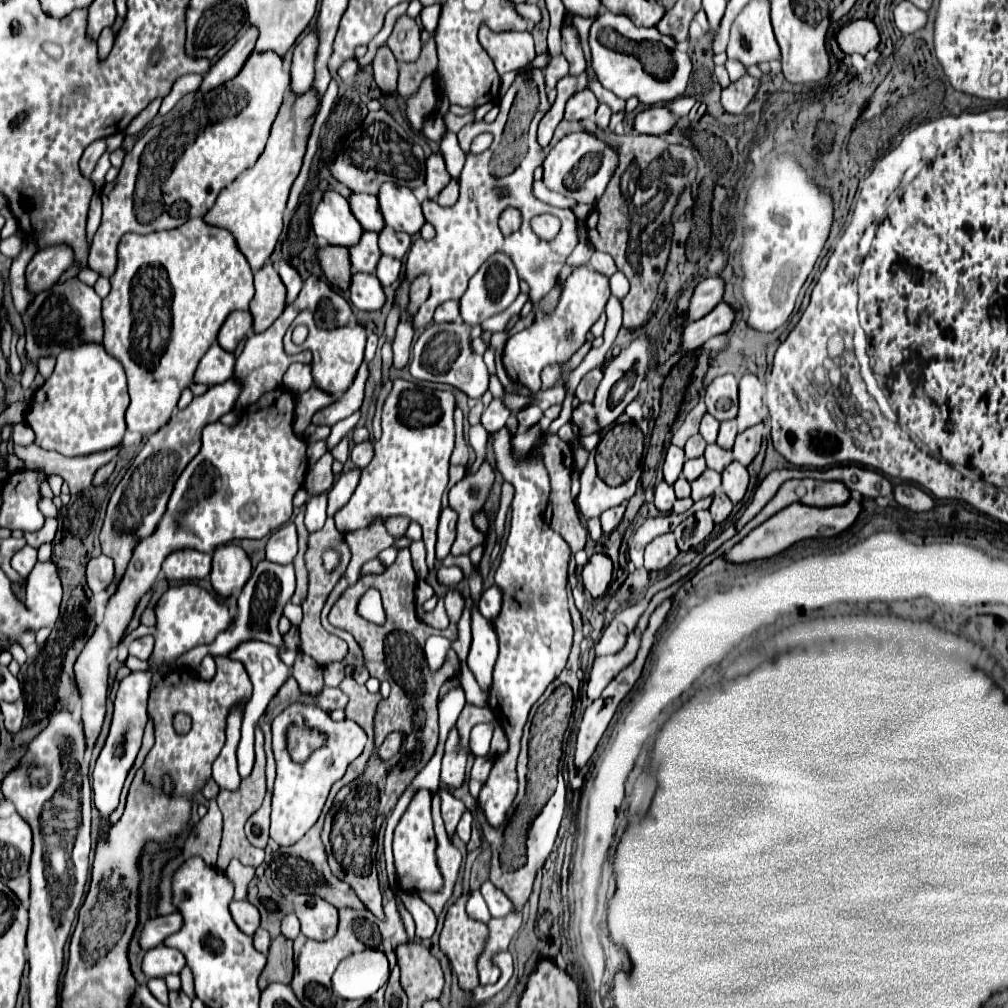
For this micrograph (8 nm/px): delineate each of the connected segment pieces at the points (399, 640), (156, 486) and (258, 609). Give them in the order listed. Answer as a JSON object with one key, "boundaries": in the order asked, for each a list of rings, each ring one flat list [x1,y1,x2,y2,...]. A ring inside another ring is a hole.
{"boundaries":[[[403,549,403,551,399,551,397,561,393,565,389,565,381,575,365,575,363,579,359,579,356,584,351,585,341,595,341,599,333,605,333,609,329,613,329,621,335,627,349,631,355,637,355,641,361,645,371,677,378,680,387,679,391,683,391,695,387,699,379,701,379,709,375,713,375,747,379,747,381,741,385,739,385,735,389,735,391,731,401,731,401,735,403,735,403,745,401,745,399,753,393,757,393,761,379,761,377,749,375,749,371,761,367,763,367,779,375,781,373,787,377,789,377,795,381,795,385,799,389,797,385,803,381,803,377,807,375,827,381,827,381,823,387,817,387,811,393,809,399,795,403,795,403,791,411,785,415,775,433,757,437,743,439,743,437,697,439,697,441,685,459,673,459,657,453,649,449,649,441,669,429,671,423,651,419,647,423,647,427,637,431,637,431,635,441,635,441,637,447,637,449,641,457,639,457,623,461,619,465,599,456,588,449,589,445,595,444,604,447,615,451,619,451,625,443,631,437,631,417,619,415,583,417,583,417,575,411,565,409,549],[367,589,379,589,379,593,381,593,383,609,385,609,385,617,387,617,383,625,375,625,357,613,359,599,363,597,363,593]],[[227,379,227,381,221,383,221,385,213,385,213,387,209,387,209,391,207,391,205,395,195,397,195,399,189,403,187,409,175,413,175,415,169,419,169,423,163,425,157,433,153,433,153,435,147,437,145,447,143,447,143,449,139,451,139,455,133,459,131,467,127,469,127,473,123,475,121,483,117,485,117,489,113,491,113,495,111,495,111,499,109,499,107,515,105,515,105,521,103,521,101,535,99,535,101,553,107,555,107,557,111,557,111,559,115,561,115,581,107,587,107,597,115,595,115,591,117,591,117,587,119,587,119,581,123,579,123,573,125,573,125,569,127,569,127,565,129,565,129,559,131,559,131,553,133,553,135,545,137,545,143,537,149,537,149,535,155,531,155,525,159,523,159,517,163,517,163,513,165,513,165,509,167,509,167,501,169,501,169,497,171,497,171,489,175,487,175,481,179,479,179,475,183,473,183,469,187,467,187,463,189,463,189,461,199,453,199,449,201,449,199,439,201,439,203,427,209,425,209,423,215,423,221,415,229,413,229,411,233,409,233,405,235,405,235,399,239,397,239,391,241,391,241,387,239,387,239,383,237,383,235,379]],[[259,561,257,567,251,573,247,585,243,587,243,591,239,595,239,601,237,601,239,611,237,611,237,617,235,617,233,625,227,631,223,631,211,645,195,647,189,653,185,653,183,657,179,657,179,667,187,667,187,663,189,665,199,665,205,655,213,655,213,657,227,655,241,641,251,641,251,639,259,639,259,641,265,641,269,645,275,645,281,655,289,653,287,649,283,649,283,637,279,635,277,623,279,623,279,617,283,615,283,607,293,597,293,591,295,591,293,565,277,565,277,563,271,563,271,561]]]}

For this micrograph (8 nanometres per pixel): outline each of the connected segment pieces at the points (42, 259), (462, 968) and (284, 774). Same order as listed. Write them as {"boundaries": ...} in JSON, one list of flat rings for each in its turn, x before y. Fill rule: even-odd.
{"boundaries":[[[71,245,43,247,27,267,27,285,33,293,49,289,73,261,75,253,71,253]],[[463,895,463,897,457,899,455,905,449,907,447,917,445,917,445,927,441,931,439,945,441,945,443,953,449,957,451,967,453,967,453,971,459,977,459,987,463,987,463,989,475,989,479,985,479,977,477,977,477,967,475,965,477,965,479,953,483,951,483,943,485,943,485,937,487,937,487,925,481,923,481,921,471,919,465,913,467,899,469,899,469,895]],[[289,705,281,715,273,719,272,750,277,761,277,779,273,787,273,811,271,811,271,839,277,845,293,845,297,843,317,821,321,815,321,809,325,805,325,799,329,795,329,789,335,781,339,781,349,763,359,757,367,743,365,731,345,719,345,721,331,721,329,713,315,705],[291,725,307,725,307,729,319,729,323,735,327,735,327,743,315,749,311,757,303,763,295,763,287,751,287,729]]]}

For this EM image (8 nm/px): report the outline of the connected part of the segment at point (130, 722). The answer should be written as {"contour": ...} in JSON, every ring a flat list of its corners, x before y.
{"contour":[[135,671,129,677,125,677,119,685,111,729,109,729,107,741,97,757,95,769,93,769,93,803,95,803,101,819,109,819,109,815,117,809,125,777,127,777,129,769,133,767,133,761,141,747,141,737,143,737,145,723,147,723,147,699,149,699,153,673,155,671,147,671,147,673]]}

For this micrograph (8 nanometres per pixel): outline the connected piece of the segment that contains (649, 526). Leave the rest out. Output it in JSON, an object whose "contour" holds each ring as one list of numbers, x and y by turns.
{"contour":[[661,515,661,517,653,517,647,519,633,535,631,545,629,545,629,559,635,563,635,567,643,567,643,549,647,547,647,543,663,533,669,531,669,517]]}

